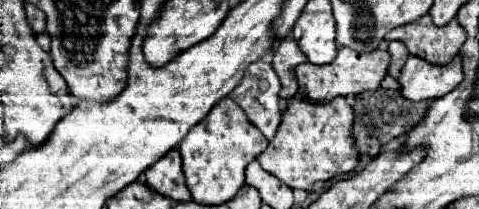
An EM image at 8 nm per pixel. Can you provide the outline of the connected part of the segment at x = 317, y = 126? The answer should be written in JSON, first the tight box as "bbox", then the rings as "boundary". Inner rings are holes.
{"bbox":[258,97,360,191],"boundary":[[[292,97],[286,101],[282,123],[268,143],[266,151],[258,155],[264,171],[278,177],[290,189],[312,191],[316,181],[328,181],[338,173],[348,173],[356,167],[360,153],[352,143],[354,111],[346,99],[332,99],[332,103],[308,103],[308,99]]]}

